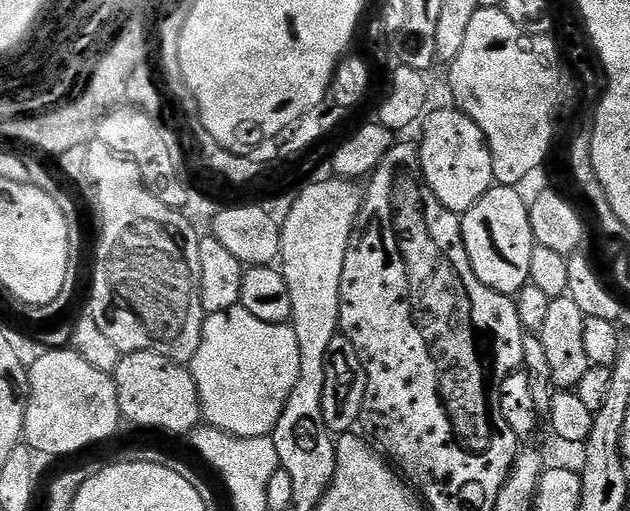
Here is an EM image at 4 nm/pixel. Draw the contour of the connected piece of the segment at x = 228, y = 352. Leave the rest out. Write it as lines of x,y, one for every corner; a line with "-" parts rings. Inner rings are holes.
240,307
210,313
191,372
199,391
201,416
210,426
231,436
268,437
299,379
299,339
295,339
292,324
263,323

